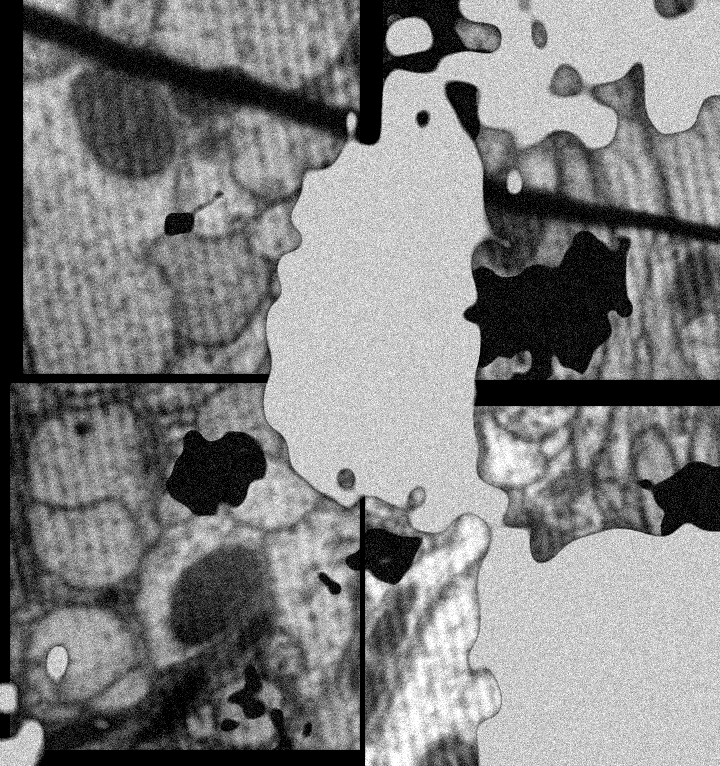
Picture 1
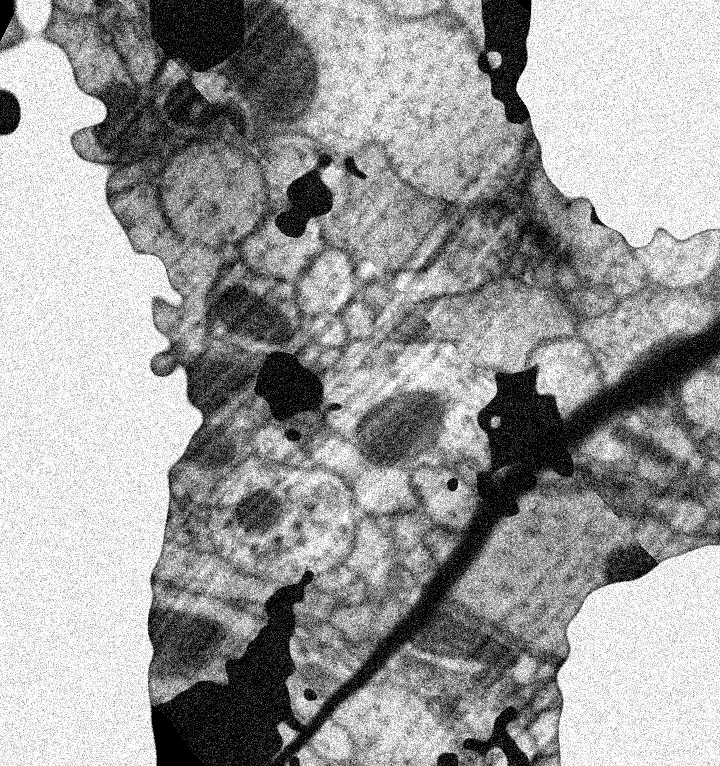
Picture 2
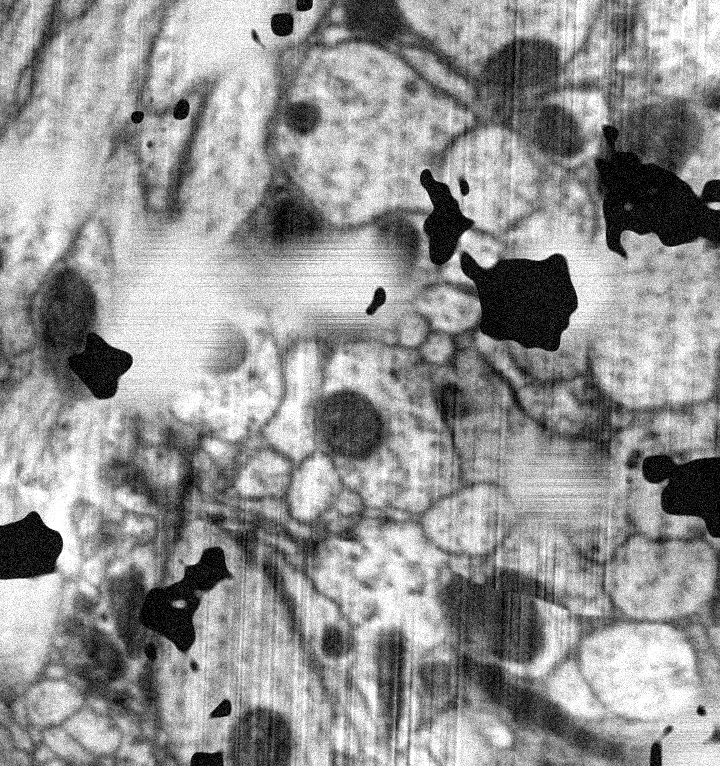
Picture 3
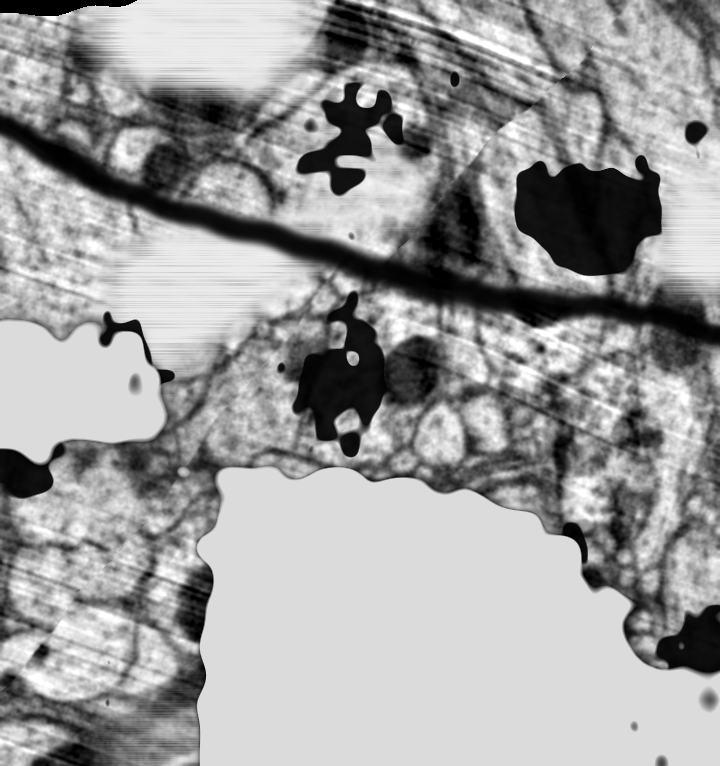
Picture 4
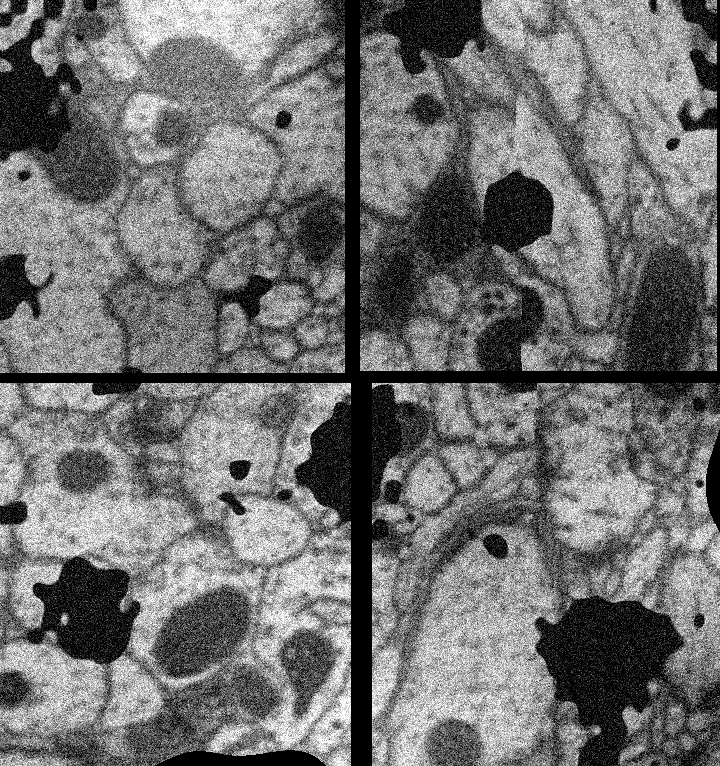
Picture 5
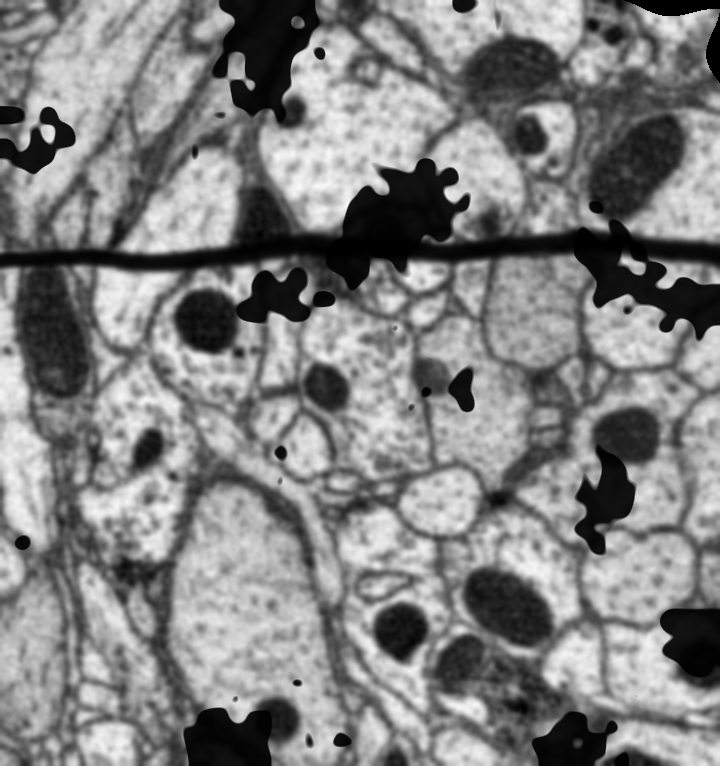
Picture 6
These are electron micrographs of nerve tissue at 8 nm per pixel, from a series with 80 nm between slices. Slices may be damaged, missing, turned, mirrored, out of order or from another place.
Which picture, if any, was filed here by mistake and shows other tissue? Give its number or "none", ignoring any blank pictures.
none

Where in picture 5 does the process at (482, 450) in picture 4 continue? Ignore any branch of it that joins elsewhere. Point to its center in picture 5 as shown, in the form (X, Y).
(463, 461)

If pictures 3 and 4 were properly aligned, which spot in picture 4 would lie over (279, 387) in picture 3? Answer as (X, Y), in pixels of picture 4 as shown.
(481, 334)

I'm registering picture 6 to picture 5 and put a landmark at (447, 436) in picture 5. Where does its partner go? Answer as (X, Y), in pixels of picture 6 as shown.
(284, 401)

